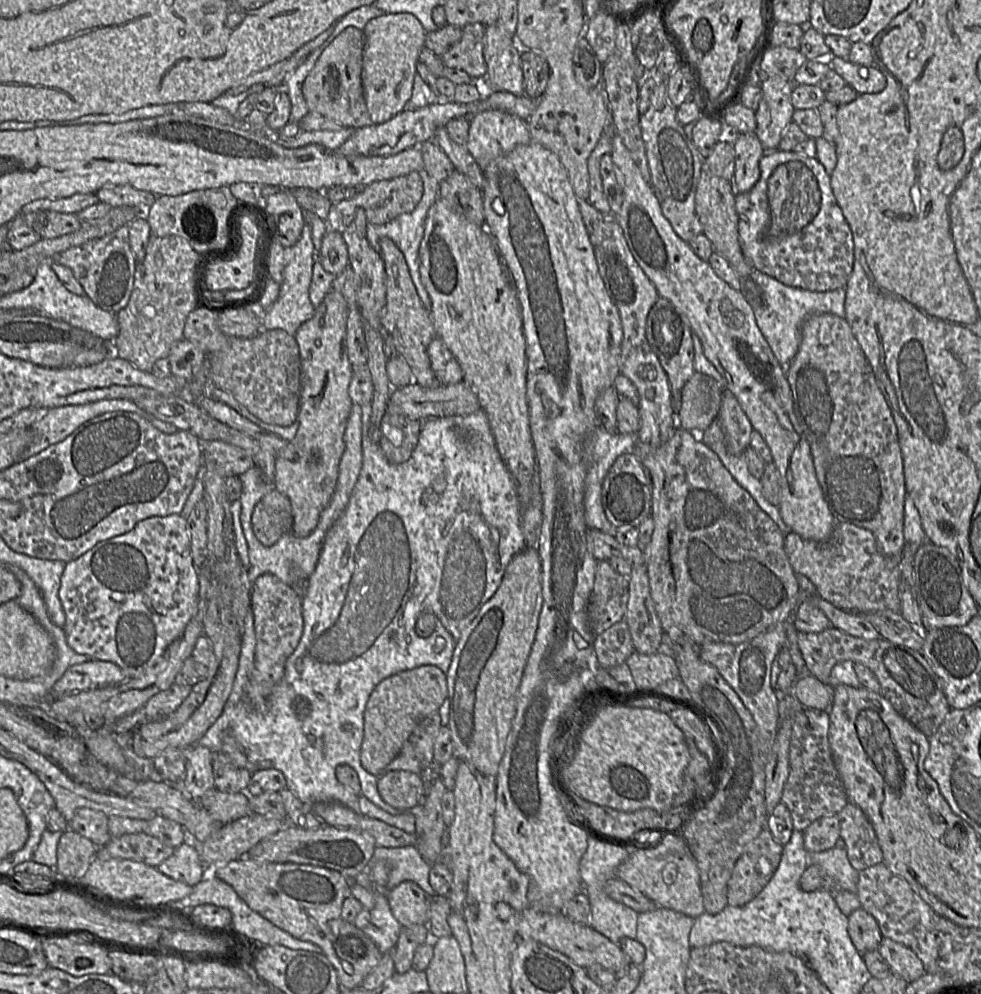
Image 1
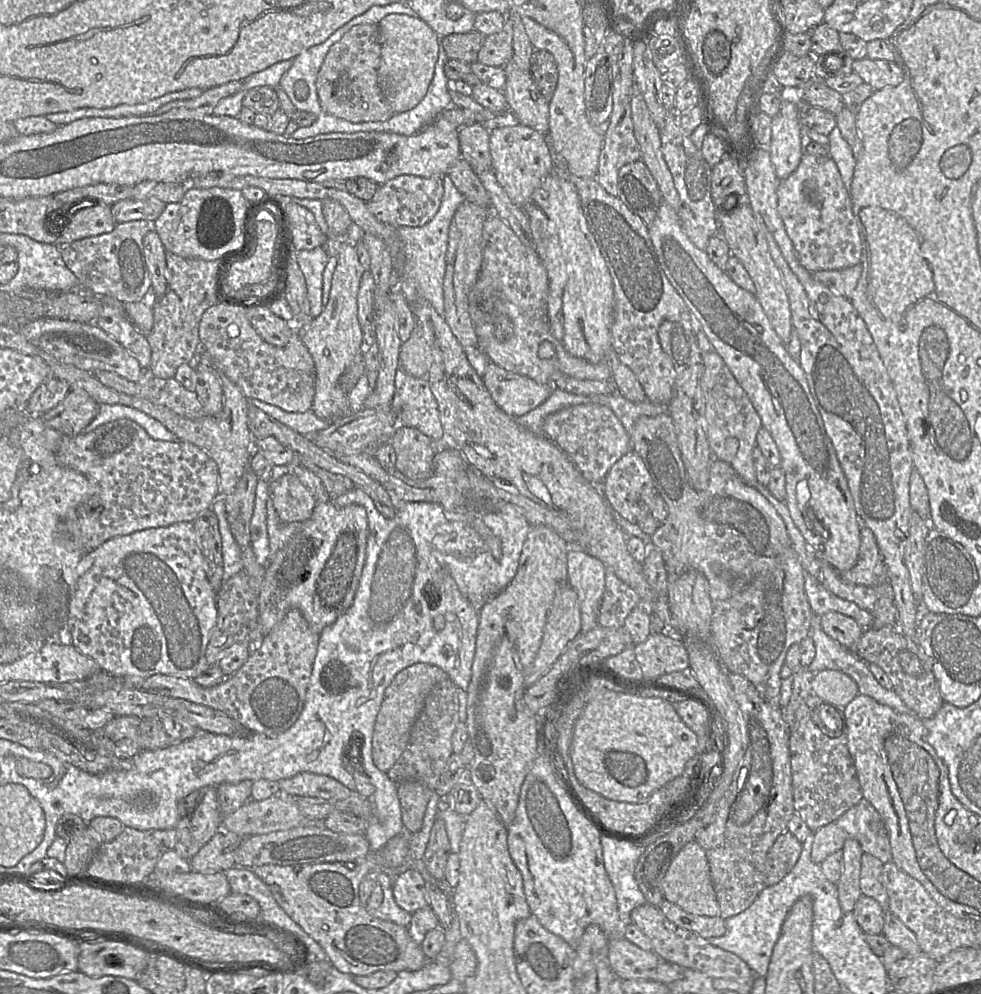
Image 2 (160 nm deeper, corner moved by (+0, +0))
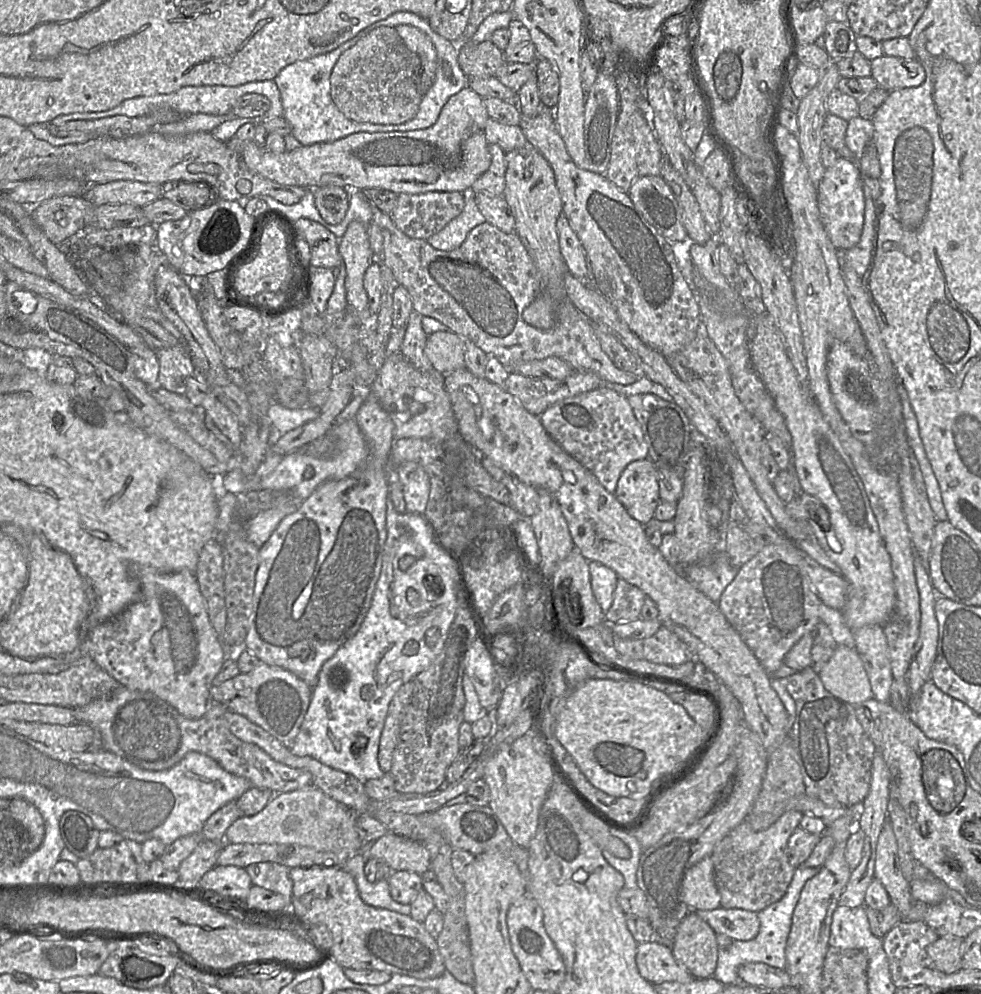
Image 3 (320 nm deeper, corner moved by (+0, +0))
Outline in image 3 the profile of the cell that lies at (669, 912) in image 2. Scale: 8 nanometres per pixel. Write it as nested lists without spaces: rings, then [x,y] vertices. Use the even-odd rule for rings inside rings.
[[[724,908],[694,912],[714,930],[716,935],[726,935],[733,941],[750,941],[759,932],[760,923],[756,912]]]

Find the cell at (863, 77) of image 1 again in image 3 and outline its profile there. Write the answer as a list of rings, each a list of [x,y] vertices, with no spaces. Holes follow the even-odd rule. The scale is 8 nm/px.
[[[883,55],[871,60],[871,76],[879,87],[893,91],[920,86],[926,79],[926,70],[918,59]]]

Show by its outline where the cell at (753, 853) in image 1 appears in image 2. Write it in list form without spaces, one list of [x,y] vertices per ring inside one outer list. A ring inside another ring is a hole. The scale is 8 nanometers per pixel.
[[[789,831],[775,840],[767,853],[764,865],[764,884],[771,887],[786,876],[797,863],[802,843]]]

